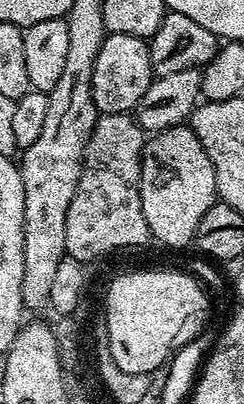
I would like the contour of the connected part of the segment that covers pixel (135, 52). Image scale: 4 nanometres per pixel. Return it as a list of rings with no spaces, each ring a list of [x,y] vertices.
[[[106,33],[99,48],[95,72],[91,76],[91,96],[98,115],[127,114],[136,111],[143,100],[143,92],[147,92],[154,77],[146,39]]]

